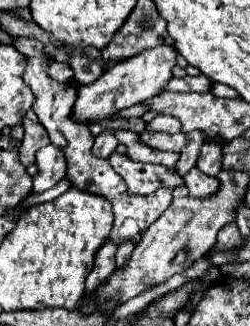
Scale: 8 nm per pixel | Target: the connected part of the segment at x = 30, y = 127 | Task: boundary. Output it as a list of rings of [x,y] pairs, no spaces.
[[[25,118],[21,124],[23,124],[25,134],[23,134],[21,148],[19,148],[19,160],[23,166],[29,166],[35,162],[37,150],[49,144],[49,136],[39,122],[31,122],[29,118]]]

